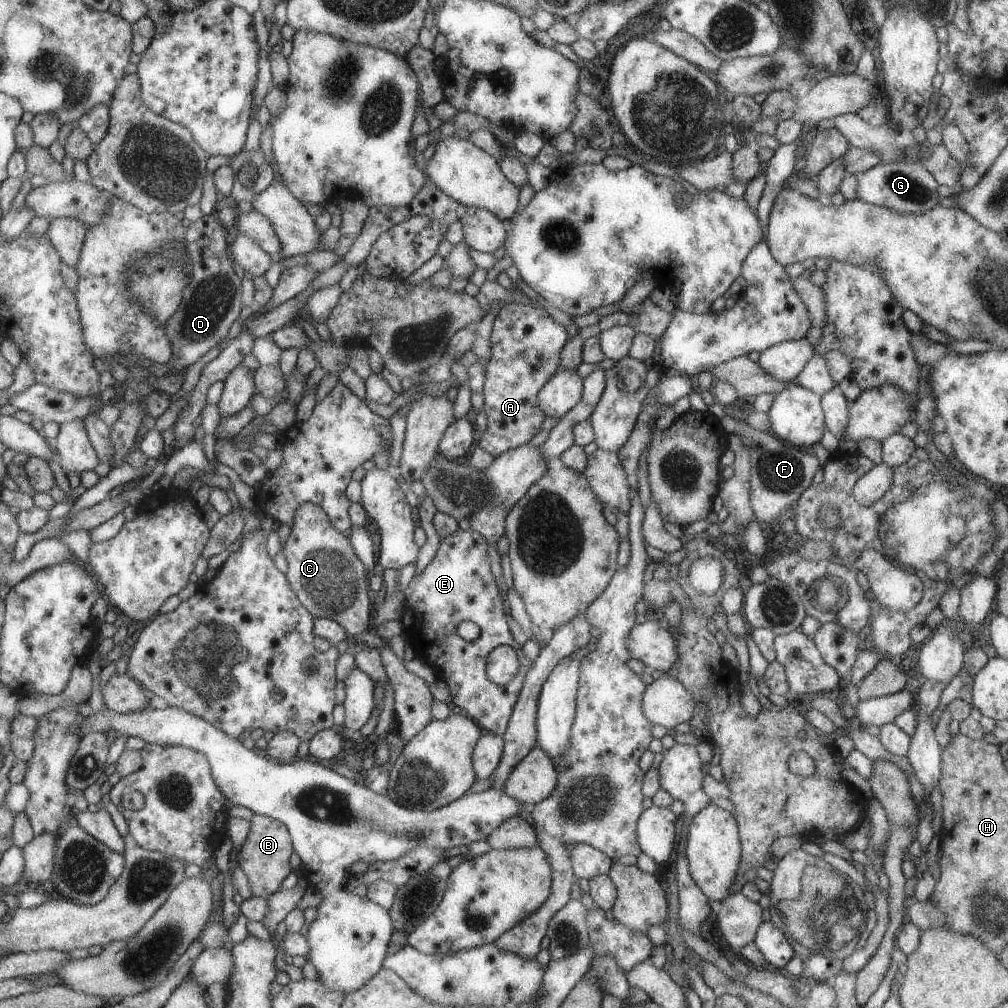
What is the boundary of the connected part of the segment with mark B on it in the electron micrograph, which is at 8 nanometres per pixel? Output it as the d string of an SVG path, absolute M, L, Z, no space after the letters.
M253 814L250 819L249 834L239 852L239 868L243 871L251 896L267 898L281 889L281 880L289 874L289 856L293 852L289 831L274 818Z

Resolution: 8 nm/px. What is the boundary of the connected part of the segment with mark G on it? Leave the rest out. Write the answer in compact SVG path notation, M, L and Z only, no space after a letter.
M917 162L879 163L856 175L856 198L901 214L925 214L939 206L938 184L929 171Z

